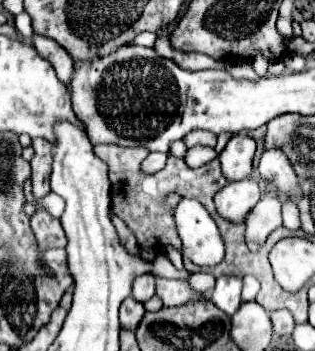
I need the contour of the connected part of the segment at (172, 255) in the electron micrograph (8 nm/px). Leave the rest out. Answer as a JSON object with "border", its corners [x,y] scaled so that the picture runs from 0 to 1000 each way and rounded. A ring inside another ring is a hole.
{"border":[[[543,698],[521,701],[517,721],[565,769],[584,766],[578,726],[559,707]]]}

